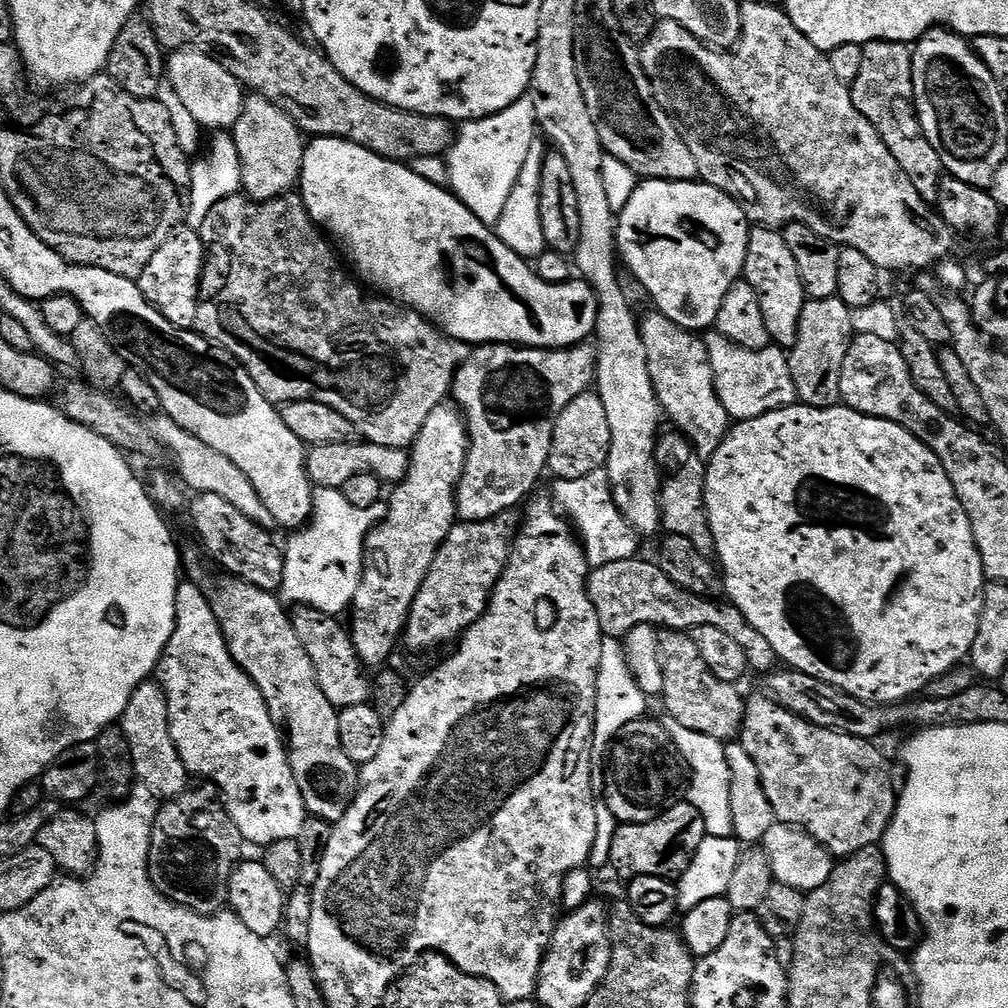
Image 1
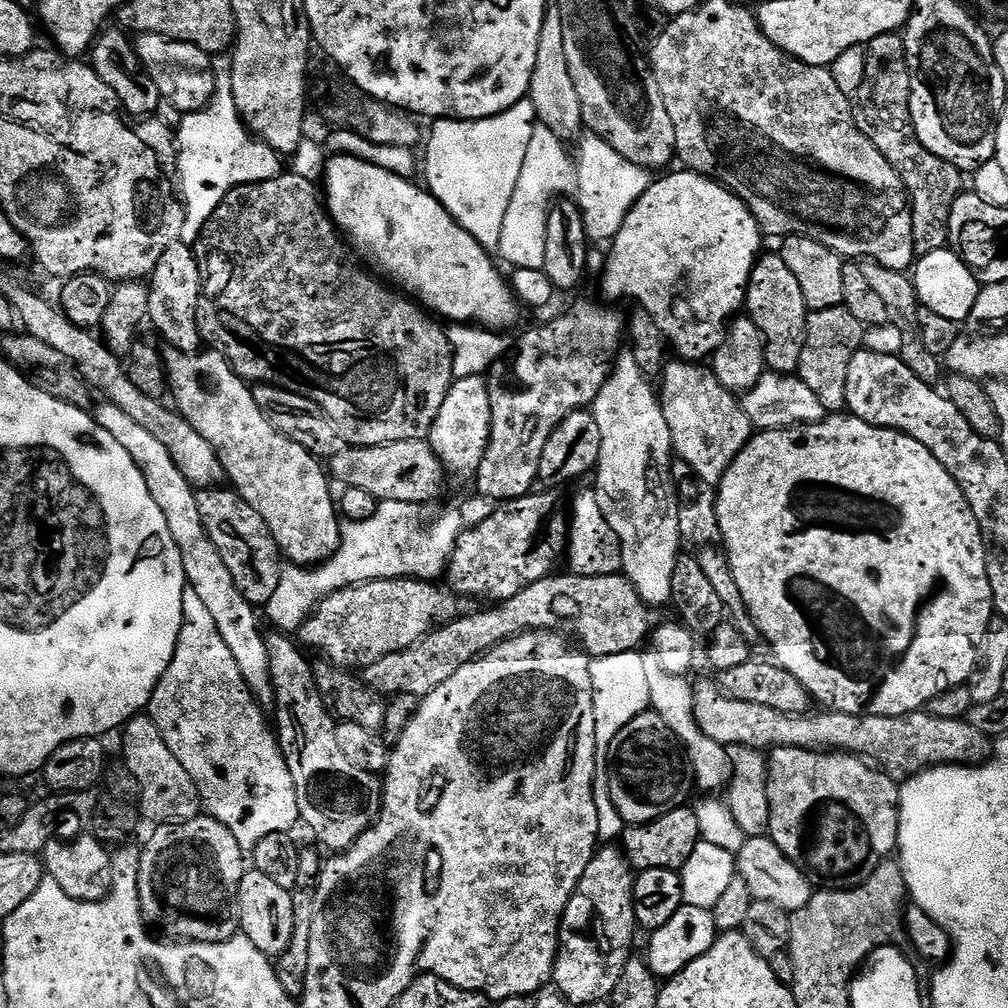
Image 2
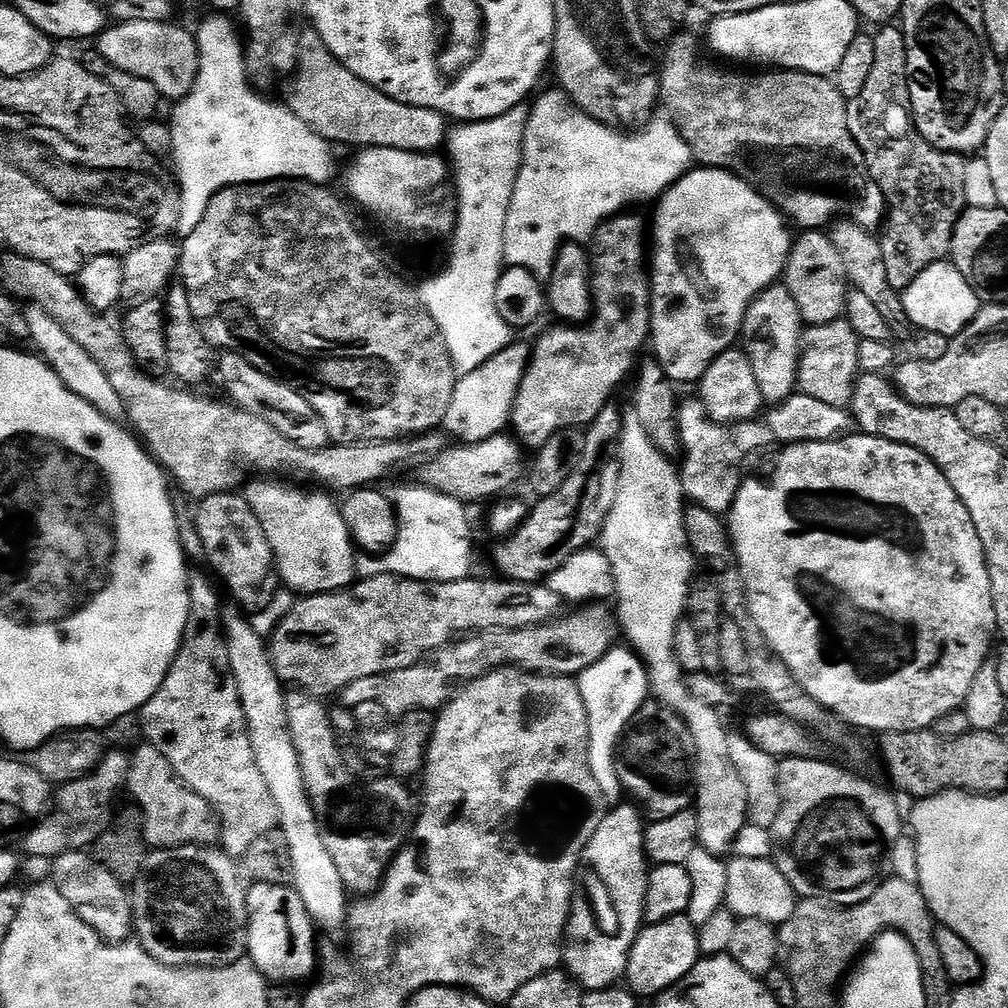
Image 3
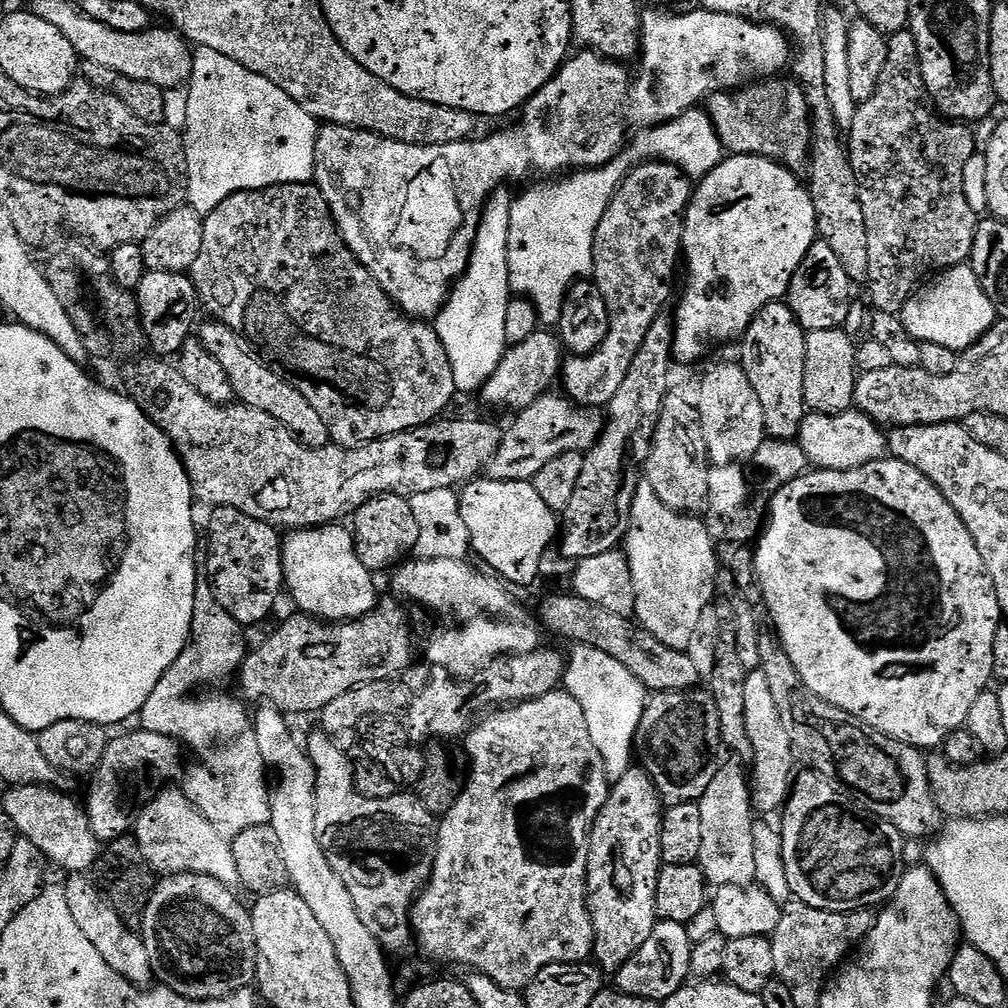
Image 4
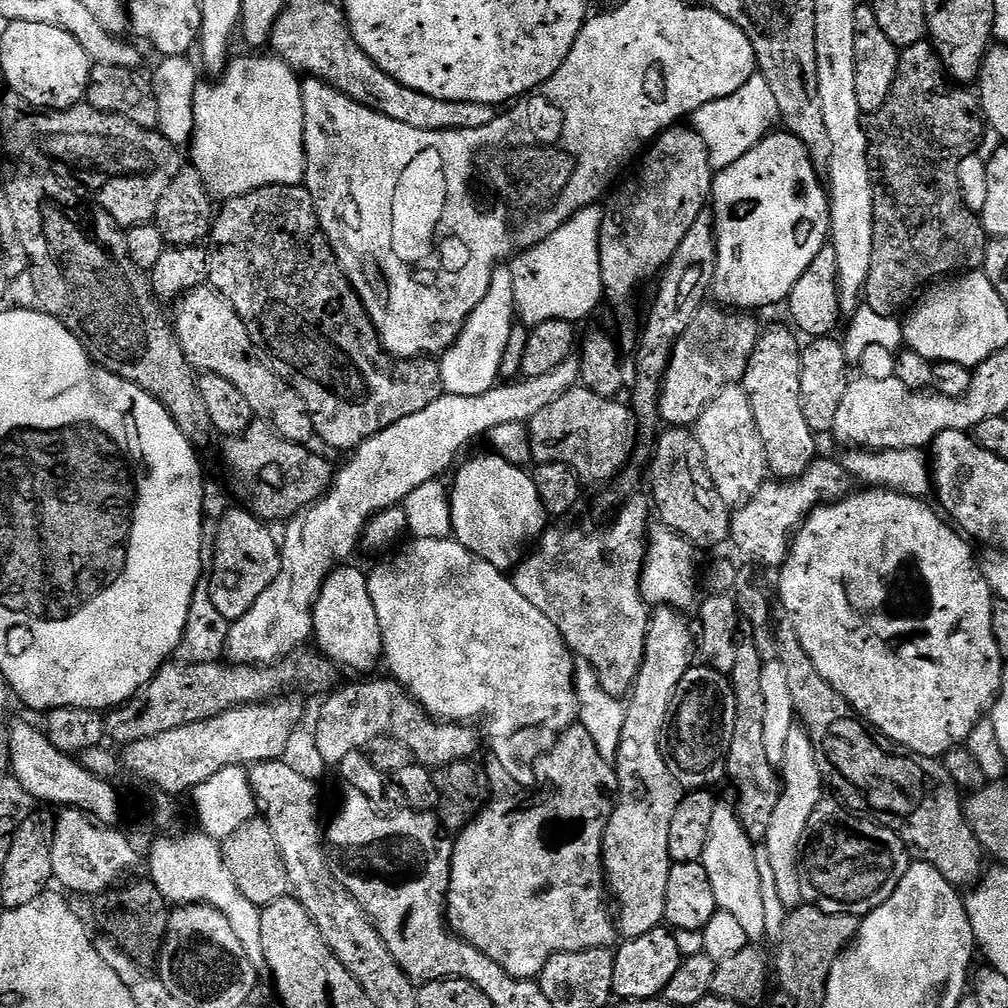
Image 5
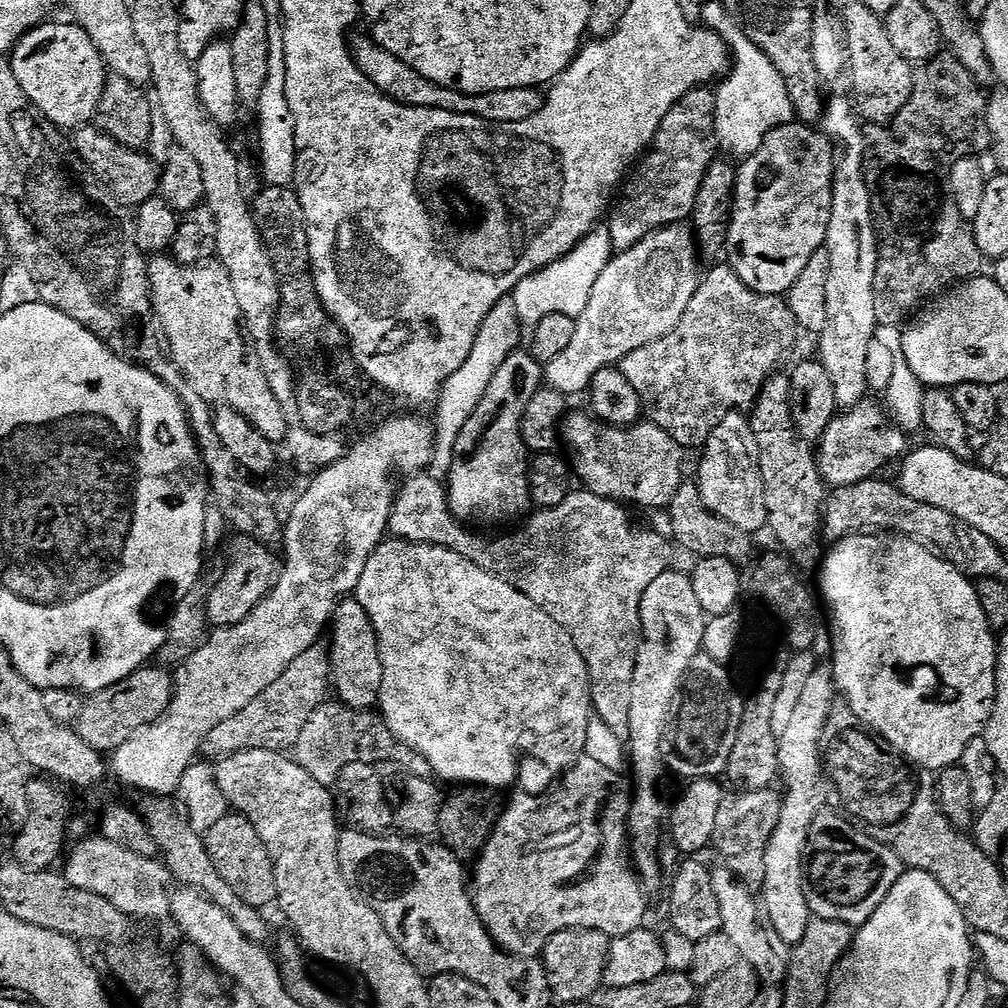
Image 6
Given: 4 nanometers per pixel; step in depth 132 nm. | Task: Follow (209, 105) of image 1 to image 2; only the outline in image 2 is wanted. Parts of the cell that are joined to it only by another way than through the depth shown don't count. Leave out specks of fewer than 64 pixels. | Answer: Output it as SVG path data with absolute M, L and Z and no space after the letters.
M144 34L135 41L136 53L144 68L154 78L161 97L168 100L180 111L180 114L202 110L216 93L216 74L213 71L214 60L209 53L198 46L181 40L167 40L165 36Z

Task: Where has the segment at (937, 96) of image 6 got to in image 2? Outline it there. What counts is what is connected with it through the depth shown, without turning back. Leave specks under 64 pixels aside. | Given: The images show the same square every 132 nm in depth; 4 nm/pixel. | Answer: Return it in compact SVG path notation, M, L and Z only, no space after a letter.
M887 32L878 38L874 38L866 46L868 57L866 58L866 79L855 94L854 104L858 109L856 125L874 146L878 146L880 153L887 158L890 166L902 178L904 189L908 191L908 198L912 201L912 225L914 226L914 238L916 247L920 250L942 248L948 244L948 223L950 222L950 210L962 191L962 173L950 162L930 154L922 142L918 142L916 131L912 125L910 114L910 70L904 60L906 46L903 35Z

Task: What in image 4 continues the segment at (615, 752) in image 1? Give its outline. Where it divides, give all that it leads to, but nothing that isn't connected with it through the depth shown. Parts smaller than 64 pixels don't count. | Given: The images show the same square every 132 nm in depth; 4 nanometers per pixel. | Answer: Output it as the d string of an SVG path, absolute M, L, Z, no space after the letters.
M693 690L691 692L658 692L647 697L642 718L638 722L634 752L642 759L643 767L652 775L654 786L665 805L690 804L698 802L706 794L706 786L716 777L718 760L712 757L712 748L708 745L708 724L718 718L718 706L714 706L711 691Z

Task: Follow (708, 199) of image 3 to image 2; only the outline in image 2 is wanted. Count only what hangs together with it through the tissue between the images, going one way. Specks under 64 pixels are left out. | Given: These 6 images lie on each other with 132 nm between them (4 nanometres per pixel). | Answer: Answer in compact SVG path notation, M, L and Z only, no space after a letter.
M669 171L664 174L669 174L669 176L664 176L661 180L653 179L647 190L642 194L642 198L638 198L638 202L630 210L626 222L622 222L622 230L618 230L618 234L611 241L610 247L612 249L607 249L606 263L602 273L604 281L601 282L600 288L604 291L605 298L608 299L605 301L608 302L616 302L612 300L620 300L623 296L629 296L630 299L637 300L635 303L649 312L654 318L654 322L658 322L658 330L662 330L664 339L668 341L671 351L679 359L689 362L704 362L715 354L718 346L722 346L729 324L732 323L737 313L745 307L750 274L754 270L756 261L762 255L762 249L760 249L762 233L758 222L752 216L752 211L733 192L729 192L723 184L718 184L715 180L710 180L707 176L702 176L698 172L679 171Z

